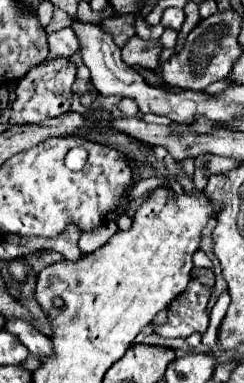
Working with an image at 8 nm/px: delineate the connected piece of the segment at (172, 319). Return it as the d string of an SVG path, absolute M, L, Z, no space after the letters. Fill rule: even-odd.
M192 279L176 299L168 305L168 319L164 325L154 327L160 337L188 337L192 333L204 333L208 329L208 299L212 289L204 287L198 279Z

